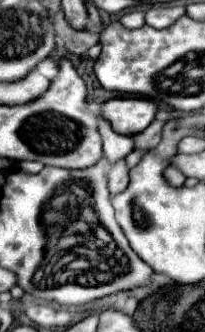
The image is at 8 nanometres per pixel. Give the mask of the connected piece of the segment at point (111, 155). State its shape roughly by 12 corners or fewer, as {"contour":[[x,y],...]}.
{"contour":[[103,117],[99,133],[109,163],[135,149],[133,137],[115,133]]}

